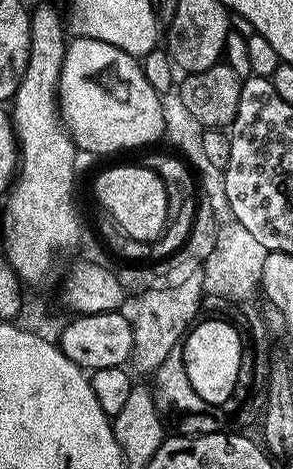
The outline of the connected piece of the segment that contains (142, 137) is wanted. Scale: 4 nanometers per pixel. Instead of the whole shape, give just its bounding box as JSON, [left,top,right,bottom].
[58,36,165,155]

